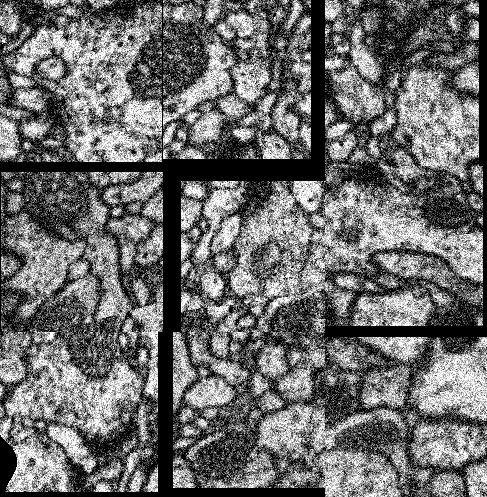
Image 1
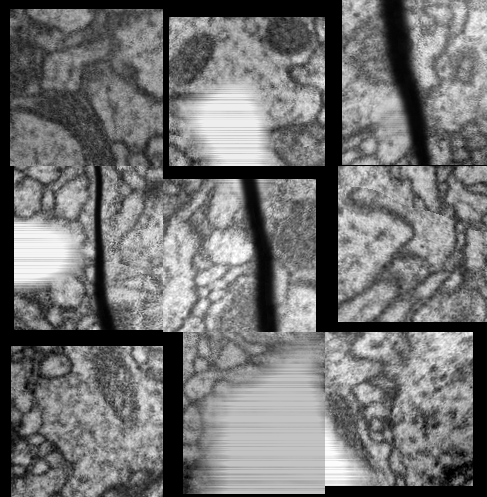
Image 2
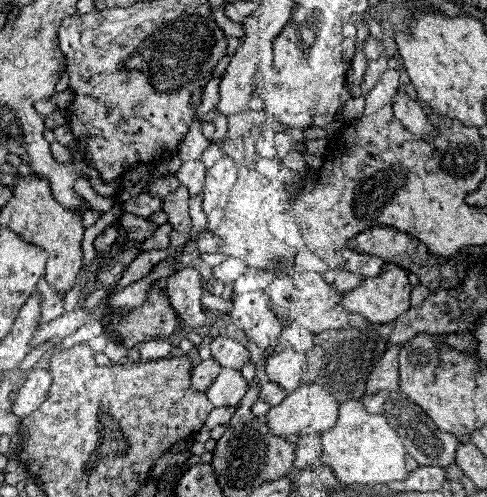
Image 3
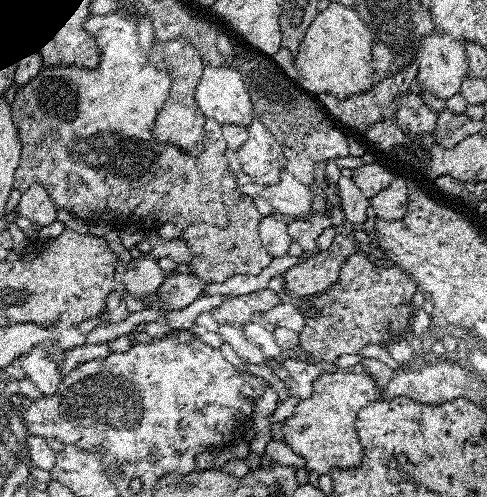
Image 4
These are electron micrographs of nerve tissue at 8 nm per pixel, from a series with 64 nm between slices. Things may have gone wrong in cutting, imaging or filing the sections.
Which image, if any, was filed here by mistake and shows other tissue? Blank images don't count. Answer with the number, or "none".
none

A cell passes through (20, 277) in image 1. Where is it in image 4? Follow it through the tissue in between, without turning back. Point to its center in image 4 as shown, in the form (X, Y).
(325, 433)

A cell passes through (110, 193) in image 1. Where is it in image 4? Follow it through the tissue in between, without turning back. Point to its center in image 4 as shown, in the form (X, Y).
(261, 337)

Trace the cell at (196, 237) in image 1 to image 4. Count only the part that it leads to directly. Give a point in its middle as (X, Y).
(287, 314)

